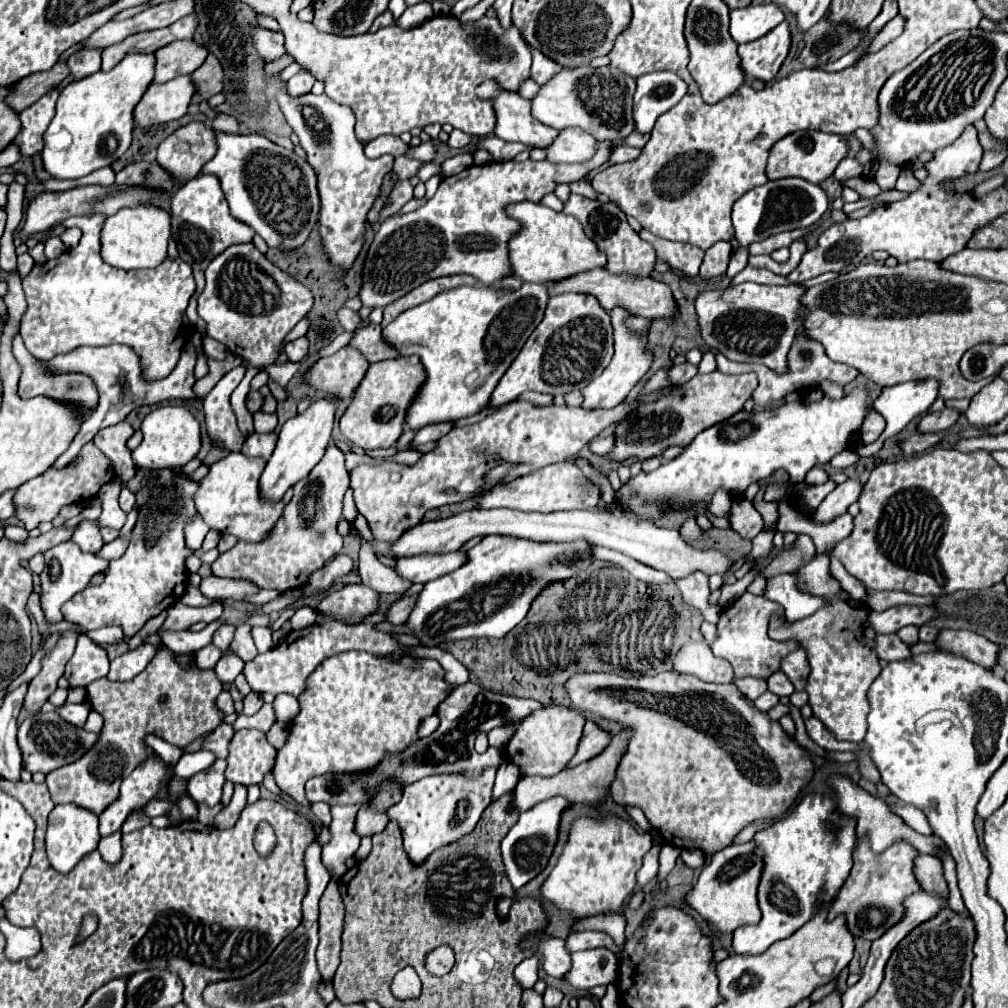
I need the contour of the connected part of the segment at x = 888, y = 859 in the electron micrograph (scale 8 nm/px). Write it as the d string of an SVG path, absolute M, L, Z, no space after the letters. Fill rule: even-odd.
M861 840L853 852L853 870L841 886L837 898L829 906L829 918L835 918L839 912L847 914L847 928L853 936L861 936L865 940L875 940L883 930L891 928L899 922L903 908L901 902L907 894L919 890L919 882L913 876L913 858L917 850L911 844L899 842L887 848L883 854L875 856L865 840Z

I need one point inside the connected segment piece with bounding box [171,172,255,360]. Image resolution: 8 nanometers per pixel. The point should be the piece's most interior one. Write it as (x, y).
(201, 225)

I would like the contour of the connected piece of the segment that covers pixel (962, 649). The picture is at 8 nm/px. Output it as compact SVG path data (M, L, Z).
M941 630L939 636L933 642L937 648L955 650L957 654L963 654L971 658L973 662L979 662L983 666L997 666L995 662L995 650L999 646L985 636L971 632L971 630Z

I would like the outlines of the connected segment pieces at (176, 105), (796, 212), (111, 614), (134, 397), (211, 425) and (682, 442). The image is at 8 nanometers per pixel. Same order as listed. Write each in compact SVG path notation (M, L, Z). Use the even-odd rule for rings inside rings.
M189 76L173 78L165 84L151 84L133 110L135 126L147 128L181 118L187 112L195 88Z
M779 178L769 180L763 186L757 186L749 190L745 196L741 196L733 206L733 226L735 226L735 238L739 240L739 250L731 256L731 266L727 270L727 276L733 278L747 266L747 246L751 242L763 240L771 234L795 230L795 228L809 228L813 226L821 214L827 210L827 196L819 184L811 184L803 178Z
M161 468L161 470L149 470L149 476L143 478L143 484L139 488L137 496L137 524L129 536L129 546L121 558L115 558L109 562L109 568L105 572L105 580L99 586L87 586L83 592L75 594L71 602L63 608L65 620L81 624L85 630L103 628L109 624L121 624L125 636L133 636L139 632L139 628L153 616L161 614L169 606L173 606L187 588L189 582L189 570L185 566L185 560L195 554L195 550L187 548L185 544L185 526L195 520L199 514L195 508L195 494L199 490L199 482L191 480L187 474L181 474L173 468Z
M187 344L187 350L183 350L179 364L175 366L175 370L159 380L159 382L145 382L141 378L141 364L137 354L129 348L129 346L103 346L103 348L89 348L89 346L79 346L67 354L59 354L53 360L39 360L41 368L49 374L69 374L69 372L77 372L77 374L85 374L89 376L99 392L99 404L95 408L95 414L91 414L81 430L77 432L75 440L71 442L71 446L59 456L59 460L55 460L55 464L51 466L51 470L55 468L65 468L79 452L81 448L97 434L97 430L117 424L121 422L133 408L139 408L143 404L157 404L163 400L185 400L185 398L195 398L193 394L193 384L195 384L195 376L193 376L193 366L195 366L195 350L191 344Z
M233 369L229 371L217 386L205 396L205 426L211 442L223 444L229 452L241 452L241 446L245 442L245 436L237 428L235 414L229 406L229 396L237 388L245 376L245 369Z
M719 370L705 376L697 374L687 384L683 384L681 390L675 392L673 396L641 406L641 410L635 410L635 414L631 414L627 422L621 422L615 428L617 438L615 438L615 448L611 450L611 458L645 460L649 456L661 456L669 446L685 448L701 430L741 412L743 404L751 398L755 388L757 388L755 374L727 376L721 374Z

